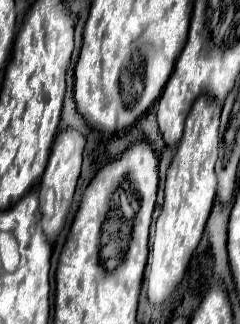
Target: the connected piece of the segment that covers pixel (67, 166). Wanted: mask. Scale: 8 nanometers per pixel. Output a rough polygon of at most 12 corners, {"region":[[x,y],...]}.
{"region":[[74,128],[54,138],[40,194],[54,190],[42,220],[50,242],[66,222],[86,138]]}

